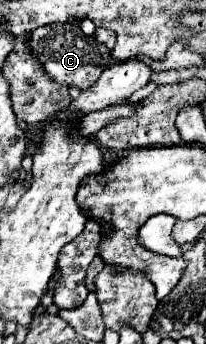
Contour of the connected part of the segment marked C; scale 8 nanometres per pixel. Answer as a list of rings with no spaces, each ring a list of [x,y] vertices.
[[[51,23],[43,25],[31,31],[27,41],[31,53],[43,63],[45,73],[65,85],[75,85],[79,89],[89,89],[103,69],[109,67],[109,57],[103,57],[103,45],[95,37],[85,35],[77,25],[73,23]]]

